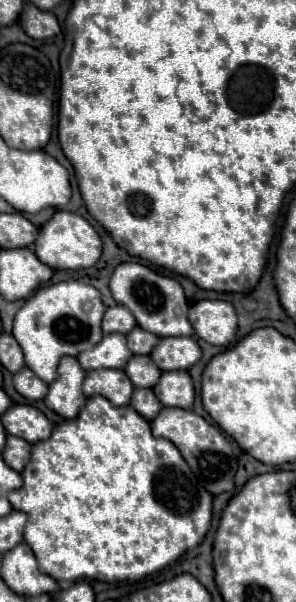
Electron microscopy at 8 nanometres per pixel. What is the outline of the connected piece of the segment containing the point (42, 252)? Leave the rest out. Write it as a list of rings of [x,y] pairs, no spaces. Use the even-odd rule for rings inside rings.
[[[57,211],[39,231],[35,241],[35,255],[51,269],[87,269],[93,267],[101,257],[101,239],[81,215]]]

